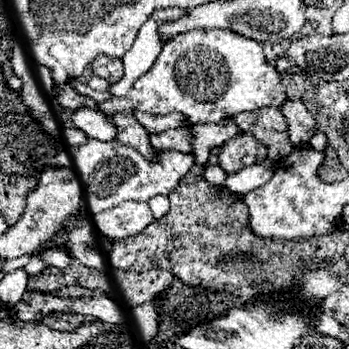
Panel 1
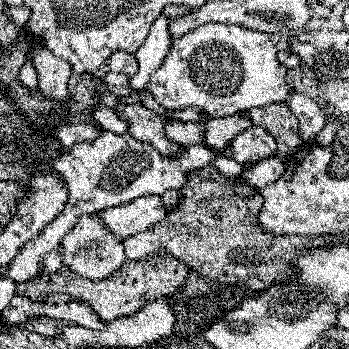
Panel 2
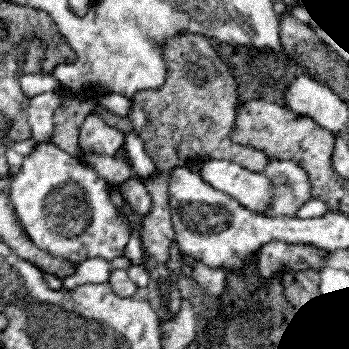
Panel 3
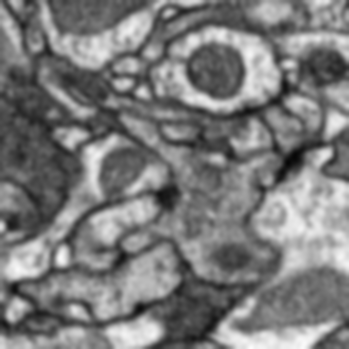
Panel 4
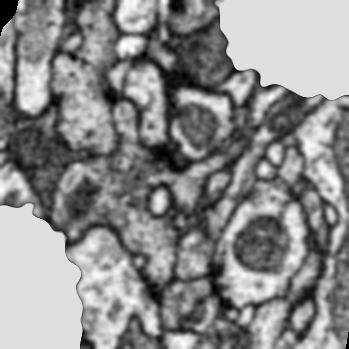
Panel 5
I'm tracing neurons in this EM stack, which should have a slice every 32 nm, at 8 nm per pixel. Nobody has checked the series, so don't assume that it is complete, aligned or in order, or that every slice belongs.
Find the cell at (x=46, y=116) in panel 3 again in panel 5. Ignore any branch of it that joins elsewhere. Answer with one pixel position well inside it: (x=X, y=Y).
(x=213, y=308)

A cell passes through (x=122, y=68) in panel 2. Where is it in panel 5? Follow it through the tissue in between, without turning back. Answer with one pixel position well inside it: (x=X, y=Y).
(x=289, y=171)

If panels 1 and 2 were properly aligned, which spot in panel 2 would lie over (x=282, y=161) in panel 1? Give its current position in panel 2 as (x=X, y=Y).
(x=292, y=157)

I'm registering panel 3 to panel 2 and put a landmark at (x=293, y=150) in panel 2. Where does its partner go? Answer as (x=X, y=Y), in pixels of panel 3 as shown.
(x=80, y=99)

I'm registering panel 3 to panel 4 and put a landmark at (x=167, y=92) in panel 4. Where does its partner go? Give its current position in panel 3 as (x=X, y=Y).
(x=116, y=233)

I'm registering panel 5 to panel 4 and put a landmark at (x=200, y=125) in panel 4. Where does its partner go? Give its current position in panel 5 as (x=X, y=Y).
(x=214, y=214)

